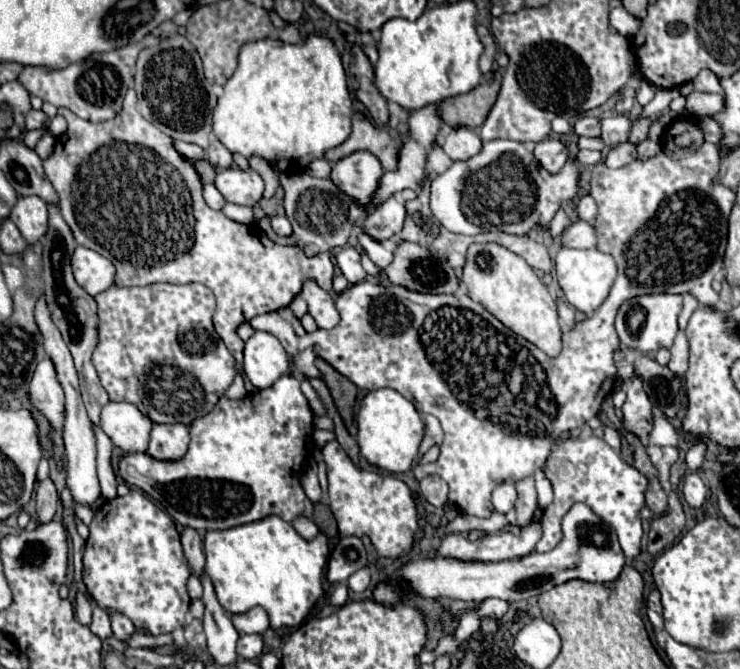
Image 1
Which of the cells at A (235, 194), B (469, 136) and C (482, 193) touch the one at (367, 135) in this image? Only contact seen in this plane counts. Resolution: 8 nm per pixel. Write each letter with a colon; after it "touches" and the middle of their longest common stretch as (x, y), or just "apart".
A: apart
B: apart
C: apart

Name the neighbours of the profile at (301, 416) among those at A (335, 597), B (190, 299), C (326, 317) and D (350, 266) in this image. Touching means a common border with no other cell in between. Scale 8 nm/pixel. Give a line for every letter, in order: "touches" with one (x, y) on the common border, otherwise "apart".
A: apart
B: touches (207, 412)
C: apart
D: apart

